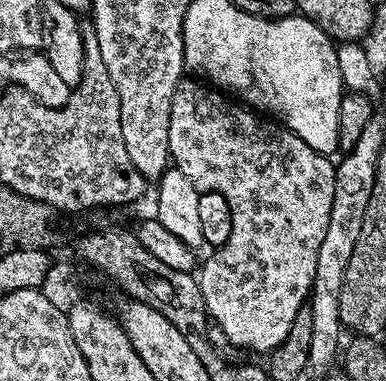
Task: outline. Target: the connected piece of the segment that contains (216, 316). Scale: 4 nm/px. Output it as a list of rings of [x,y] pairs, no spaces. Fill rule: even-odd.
[[[182,78],[175,86],[175,94],[171,98],[171,126],[169,127],[169,154],[172,163],[197,188],[198,192],[218,192],[227,198],[227,206],[231,206],[231,238],[223,242],[223,246],[212,249],[208,254],[209,261],[202,263],[199,268],[199,283],[203,302],[209,311],[209,319],[223,328],[234,349],[250,348],[253,352],[268,354],[278,348],[287,338],[287,330],[291,330],[291,322],[295,319],[301,307],[307,304],[309,294],[315,282],[315,261],[319,258],[319,246],[327,234],[327,222],[331,222],[331,202],[335,198],[335,164],[322,152],[311,150],[303,138],[299,138],[290,128],[280,122],[274,122],[256,111],[250,110],[244,103],[234,102],[224,91],[210,86],[197,78]]]

